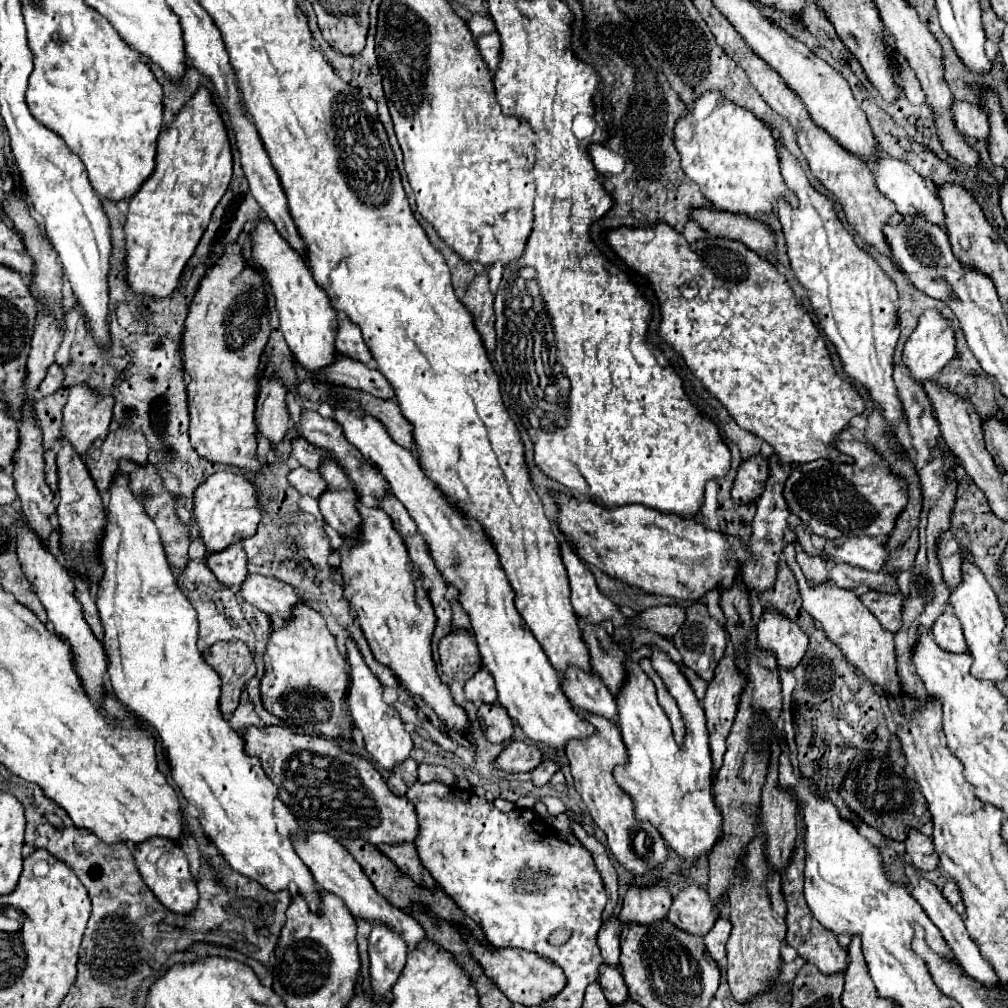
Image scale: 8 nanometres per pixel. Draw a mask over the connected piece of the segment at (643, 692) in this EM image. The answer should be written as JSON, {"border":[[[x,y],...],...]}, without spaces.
{"border":[[[652,648],[652,666],[668,686],[670,694],[676,698],[684,724],[686,724],[686,750],[680,752],[674,742],[672,726],[658,704],[654,682],[640,670],[638,664],[628,664],[628,684],[622,688],[618,702],[620,712],[620,732],[624,744],[628,744],[628,766],[616,768],[618,786],[632,798],[634,814],[638,822],[650,822],[680,858],[696,864],[702,854],[712,852],[712,848],[722,840],[722,812],[716,806],[712,784],[712,752],[708,744],[708,728],[704,720],[704,708],[700,706],[694,690],[680,672],[680,668],[662,652]]]}

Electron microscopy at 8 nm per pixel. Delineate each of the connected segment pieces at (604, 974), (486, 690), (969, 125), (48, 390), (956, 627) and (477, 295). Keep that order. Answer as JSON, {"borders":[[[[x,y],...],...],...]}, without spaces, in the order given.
{"borders":[[[[602,964],[598,982],[600,982],[600,988],[602,988],[602,992],[604,992],[604,996],[608,998],[610,1004],[624,1004],[630,998],[628,988],[626,988],[618,968]]],[[[480,670],[476,672],[464,686],[464,696],[470,702],[484,702],[484,704],[494,704],[496,702],[496,686],[490,676],[490,672]]],[[[954,102],[956,104],[956,128],[964,132],[964,136],[974,140],[988,140],[990,124],[988,116],[968,102]]],[[[52,364],[52,366],[48,368],[46,378],[44,378],[42,384],[40,384],[40,392],[42,392],[44,396],[54,394],[54,392],[62,386],[62,382],[64,382],[64,372],[62,372],[62,368],[60,368],[58,364]]],[[[940,614],[932,626],[932,636],[946,652],[966,652],[960,620],[956,620],[954,614]]],[[[488,272],[478,274],[466,296],[462,298],[462,304],[468,308],[468,312],[474,318],[474,326],[486,346],[488,352],[494,352],[496,346],[496,332],[494,332],[494,296],[488,290]]]]}

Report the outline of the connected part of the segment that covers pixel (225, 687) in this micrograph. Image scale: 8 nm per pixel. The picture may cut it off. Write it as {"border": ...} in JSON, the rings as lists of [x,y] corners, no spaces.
{"border":[[[232,640],[232,642],[214,644],[210,648],[210,652],[204,654],[204,660],[222,678],[220,712],[224,716],[230,716],[238,708],[242,686],[246,686],[246,682],[256,672],[254,658],[252,658],[246,644],[240,644],[238,640]]]}

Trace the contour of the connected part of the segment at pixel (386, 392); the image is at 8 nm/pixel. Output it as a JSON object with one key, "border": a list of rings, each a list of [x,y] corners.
{"border":[[[336,352],[334,362],[320,372],[316,372],[320,380],[328,380],[332,384],[356,388],[362,392],[368,392],[378,398],[394,398],[394,390],[388,384],[388,380],[376,370],[366,366],[364,362],[352,360],[348,356],[342,356]]]}

